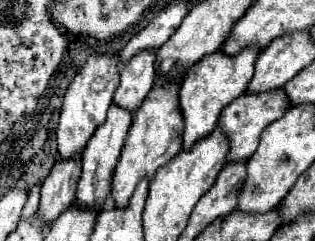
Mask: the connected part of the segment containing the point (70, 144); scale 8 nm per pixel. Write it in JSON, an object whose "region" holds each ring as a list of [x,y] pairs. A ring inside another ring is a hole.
{"region":[[[117,52],[91,54],[85,66],[75,76],[75,80],[69,84],[63,96],[63,108],[57,128],[57,144],[61,158],[71,158],[75,152],[81,152],[87,146],[93,132],[97,130],[97,126],[105,122],[109,104],[113,102],[113,94],[119,84],[119,74],[121,74],[121,64],[117,64]]]}

